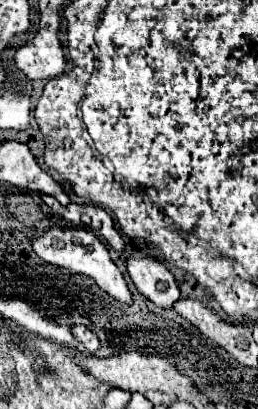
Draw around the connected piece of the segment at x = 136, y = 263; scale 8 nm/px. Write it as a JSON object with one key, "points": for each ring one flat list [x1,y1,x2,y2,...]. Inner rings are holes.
{"points":[[133,253,127,257,127,273,137,291,153,301,157,307,169,309,179,301,179,287,169,269,147,253]]}

